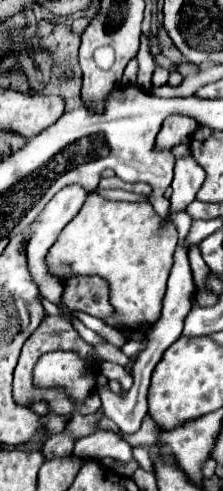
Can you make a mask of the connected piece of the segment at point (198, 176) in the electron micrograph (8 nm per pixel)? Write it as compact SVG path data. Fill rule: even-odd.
M188 154L184 158L176 160L174 166L174 182L172 182L172 210L184 210L194 198L196 192L200 190L204 182L204 170L200 168L200 164Z

